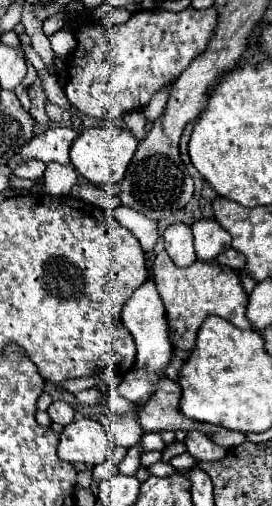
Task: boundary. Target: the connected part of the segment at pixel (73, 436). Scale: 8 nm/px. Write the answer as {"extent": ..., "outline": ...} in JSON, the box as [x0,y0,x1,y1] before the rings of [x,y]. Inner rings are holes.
{"extent":[58,418,112,466],"outline":[[[76,418],[60,432],[58,456],[66,462],[82,462],[96,466],[110,456],[112,448],[110,434],[102,424],[90,418]]]}

